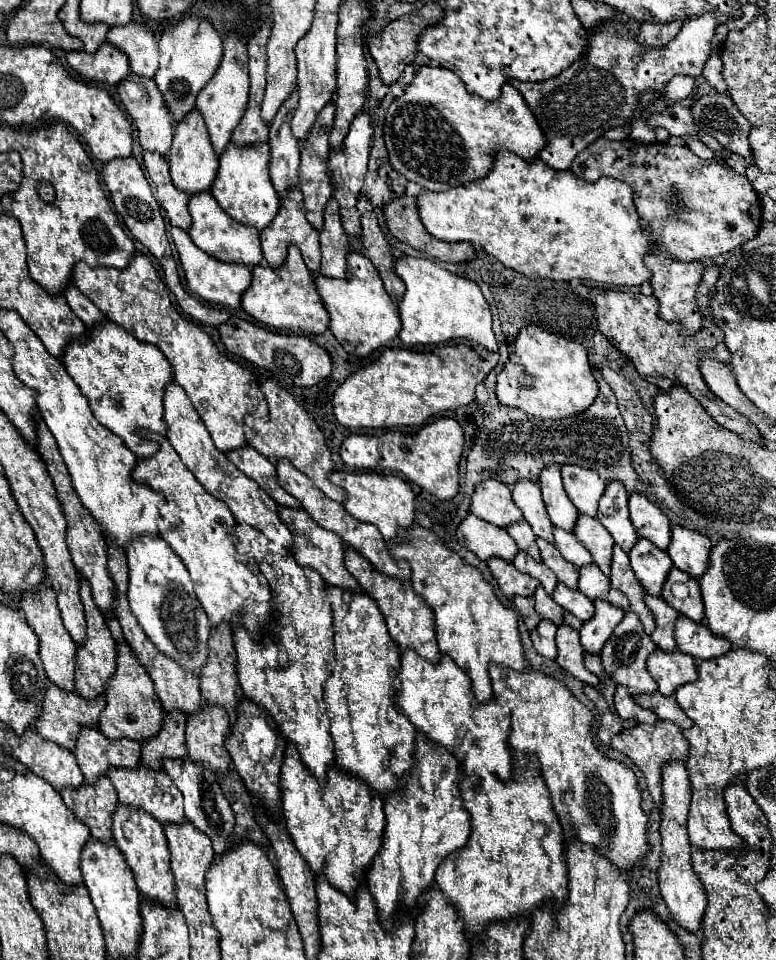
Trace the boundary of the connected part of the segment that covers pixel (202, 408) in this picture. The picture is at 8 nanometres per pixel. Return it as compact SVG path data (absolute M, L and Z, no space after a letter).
M135 251L125 269L89 267L85 263L77 263L71 279L81 293L105 313L107 319L115 321L137 339L153 343L163 351L173 369L175 381L187 391L219 451L227 453L245 445L243 415L247 405L265 401L257 379L251 371L221 355L211 337L199 325L177 313L165 283L159 279L155 267L143 253Z

